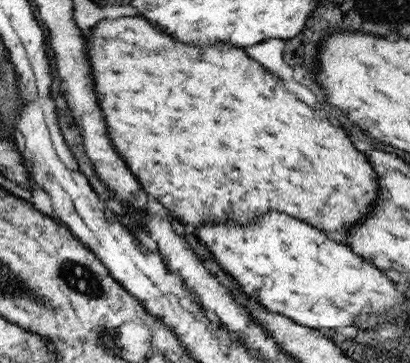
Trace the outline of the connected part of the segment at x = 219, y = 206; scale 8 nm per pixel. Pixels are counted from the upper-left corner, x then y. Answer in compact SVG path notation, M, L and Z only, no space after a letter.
M105 18L97 22L89 29L90 35L85 38L85 48L87 48L87 58L91 66L91 78L93 78L93 92L99 104L99 110L105 120L105 128L109 132L109 142L117 150L119 158L125 162L129 172L135 176L135 180L141 186L141 194L153 196L163 208L169 210L175 220L170 222L171 230L181 237L195 252L195 242L190 233L201 224L235 224L235 226L245 226L253 224L259 220L261 215L267 212L281 212L287 216L293 216L305 224L311 224L317 230L323 232L337 232L337 230L351 230L351 224L359 218L367 218L366 214L373 210L377 204L377 178L375 178L371 166L367 164L367 157L364 152L357 151L349 137L341 127L331 126L327 120L319 120L313 115L313 109L303 104L295 95L277 86L273 76L265 74L263 68L249 60L241 48L233 48L227 44L217 44L217 46L187 46L179 44L173 38L165 36L163 32L155 30L149 26L143 18Z

